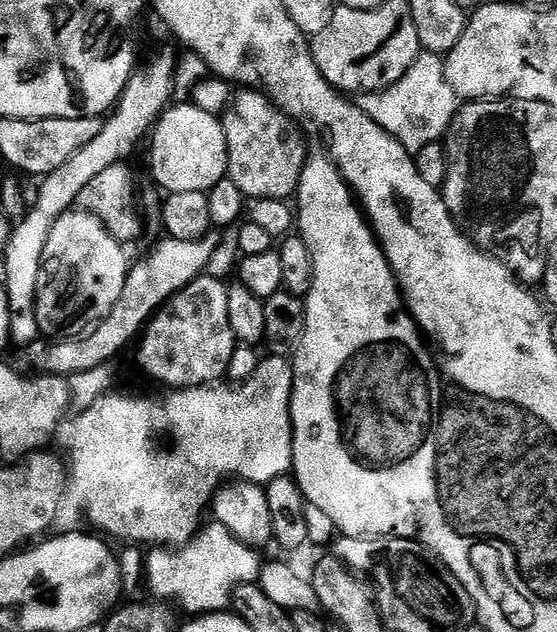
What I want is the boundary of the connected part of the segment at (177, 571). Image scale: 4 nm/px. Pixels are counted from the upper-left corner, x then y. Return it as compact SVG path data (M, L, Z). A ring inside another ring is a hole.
M211 520L184 546L152 549L145 558L145 586L151 589L155 597L152 599L163 604L176 602L191 616L223 612L231 606L231 595L236 587L244 582L255 582L260 577L261 558L255 554L258 553L241 544L229 528Z

